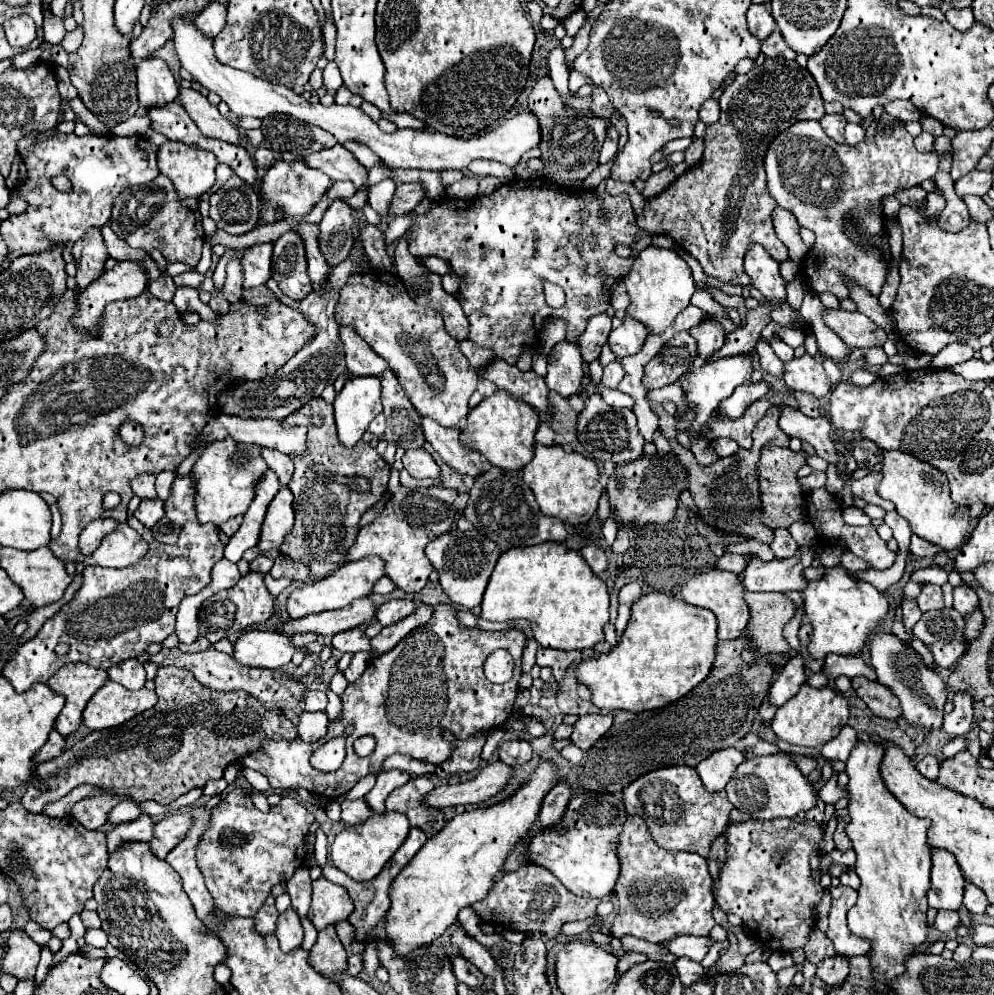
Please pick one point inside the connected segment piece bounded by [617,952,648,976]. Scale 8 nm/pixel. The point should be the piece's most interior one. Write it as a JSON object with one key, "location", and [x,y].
{"location":[627,960]}

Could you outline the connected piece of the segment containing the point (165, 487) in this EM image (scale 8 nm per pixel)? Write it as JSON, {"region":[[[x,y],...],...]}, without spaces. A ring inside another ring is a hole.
{"region":[[[161,472],[161,474],[157,474],[155,488],[157,488],[161,500],[167,500],[167,496],[169,496],[169,488],[171,488],[173,480],[175,480],[175,472]]]}

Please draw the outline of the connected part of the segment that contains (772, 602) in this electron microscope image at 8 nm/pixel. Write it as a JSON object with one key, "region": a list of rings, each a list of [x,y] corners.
{"region":[[[743,592],[745,594],[745,602],[749,606],[749,622],[747,628],[743,632],[743,636],[747,638],[747,644],[743,648],[741,658],[745,660],[745,664],[755,662],[761,656],[769,656],[769,654],[783,654],[783,652],[791,652],[791,656],[795,656],[795,650],[789,648],[789,644],[783,638],[783,626],[793,618],[795,614],[795,606],[793,602],[789,602],[783,594],[779,592],[765,592],[765,594],[755,594],[755,592]]]}

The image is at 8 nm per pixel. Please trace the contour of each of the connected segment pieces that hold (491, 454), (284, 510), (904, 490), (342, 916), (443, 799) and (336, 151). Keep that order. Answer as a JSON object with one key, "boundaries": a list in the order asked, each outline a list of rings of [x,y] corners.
{"boundaries":[[[[495,392],[469,412],[467,424],[461,430],[461,444],[469,450],[481,452],[491,466],[503,470],[521,470],[533,458],[535,432],[539,424],[539,414],[529,408],[529,404],[513,400],[511,396],[505,396],[505,392]]],[[[283,486],[277,496],[271,500],[265,520],[261,524],[261,532],[259,532],[259,542],[257,548],[261,554],[279,548],[285,534],[291,530],[293,526],[293,494],[289,492],[287,486]]],[[[883,450],[883,468],[881,468],[881,482],[877,486],[877,494],[885,500],[895,504],[899,516],[903,516],[913,534],[939,544],[943,550],[955,550],[963,544],[967,526],[969,526],[969,508],[959,506],[949,496],[949,482],[947,476],[933,468],[927,462],[917,460],[915,456],[899,450]]],[[[325,876],[313,882],[313,900],[309,918],[317,930],[329,924],[337,924],[339,920],[347,920],[347,916],[353,910],[355,904],[343,886],[329,882]]],[[[501,760],[491,762],[479,770],[479,774],[463,784],[443,784],[429,792],[427,800],[435,808],[447,808],[447,806],[479,806],[499,794],[509,780],[513,778],[513,768],[503,764]]],[[[341,144],[329,148],[325,152],[309,154],[305,158],[305,164],[325,172],[331,180],[349,180],[355,184],[357,190],[369,186],[367,168],[361,166],[357,162],[357,158],[349,150],[345,150]]]]}

